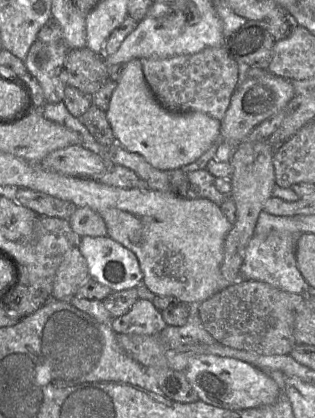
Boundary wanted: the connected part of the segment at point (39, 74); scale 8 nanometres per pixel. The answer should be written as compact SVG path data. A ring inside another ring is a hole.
M35 40L28 51L25 66L39 81L47 103L58 103L64 98L66 84L62 80L62 71L68 52L69 48L63 41L47 43L39 40Z

